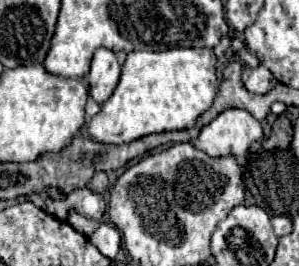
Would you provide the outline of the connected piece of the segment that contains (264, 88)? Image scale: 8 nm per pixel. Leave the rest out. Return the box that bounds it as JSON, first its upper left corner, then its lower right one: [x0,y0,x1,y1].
[244,65,278,95]

